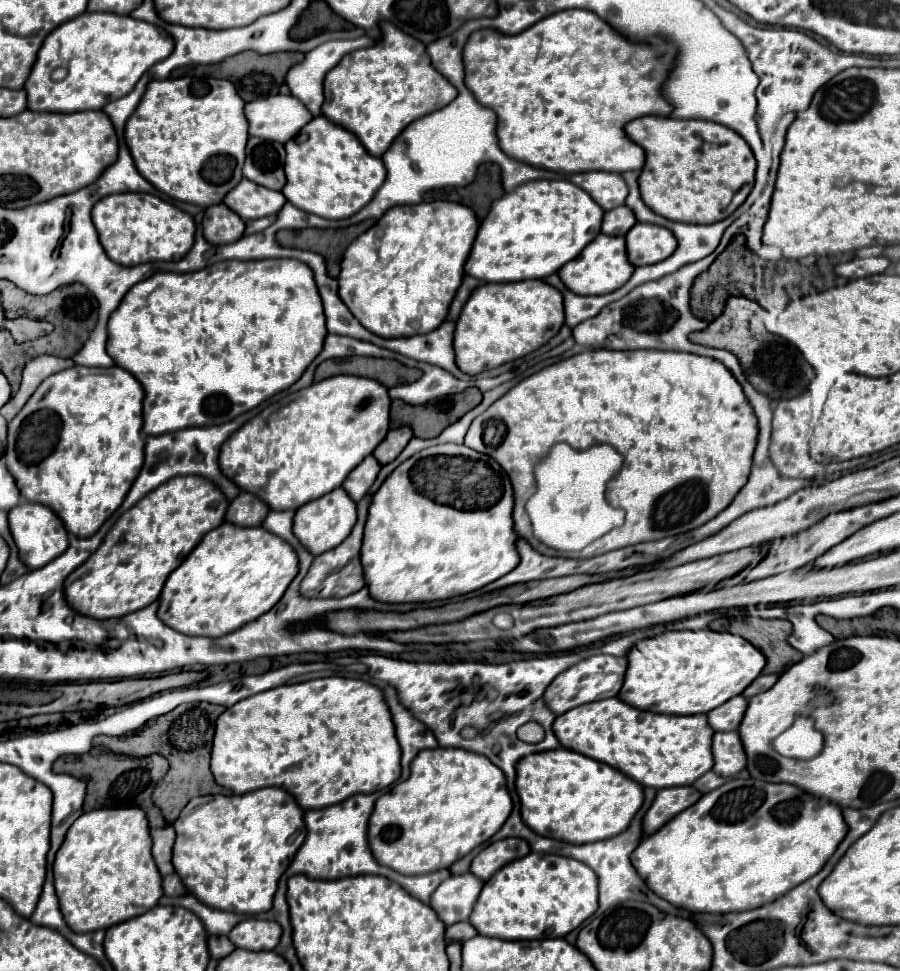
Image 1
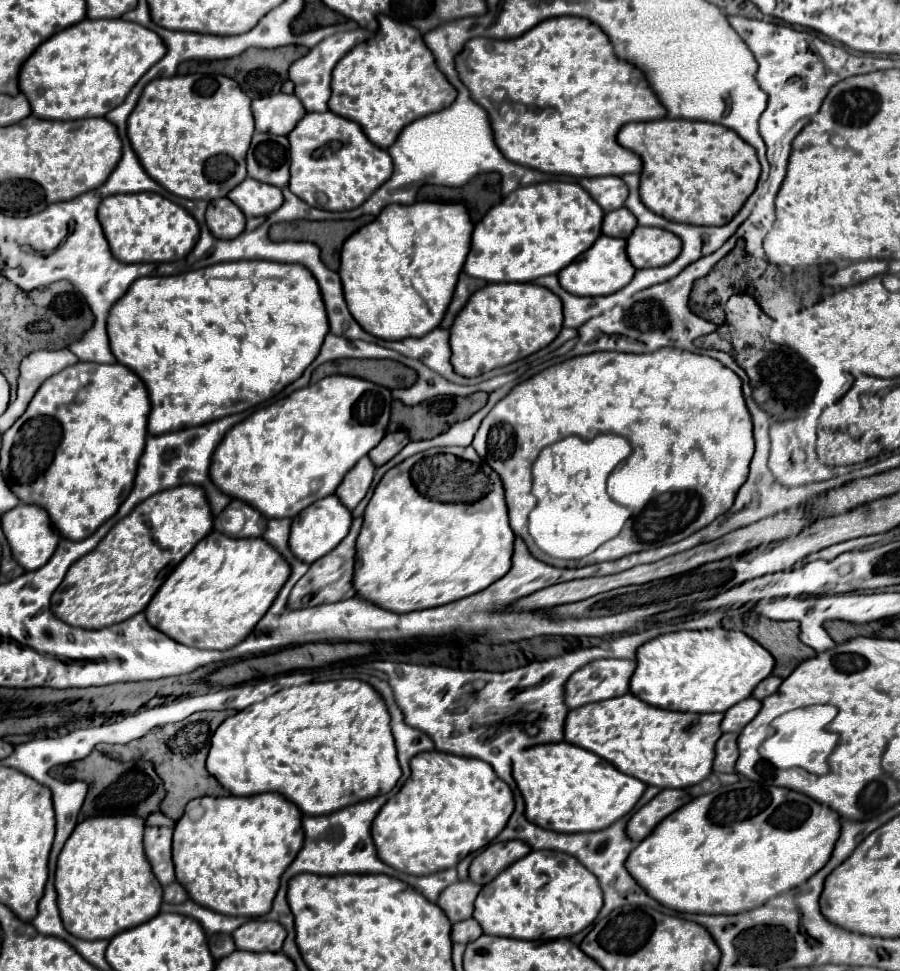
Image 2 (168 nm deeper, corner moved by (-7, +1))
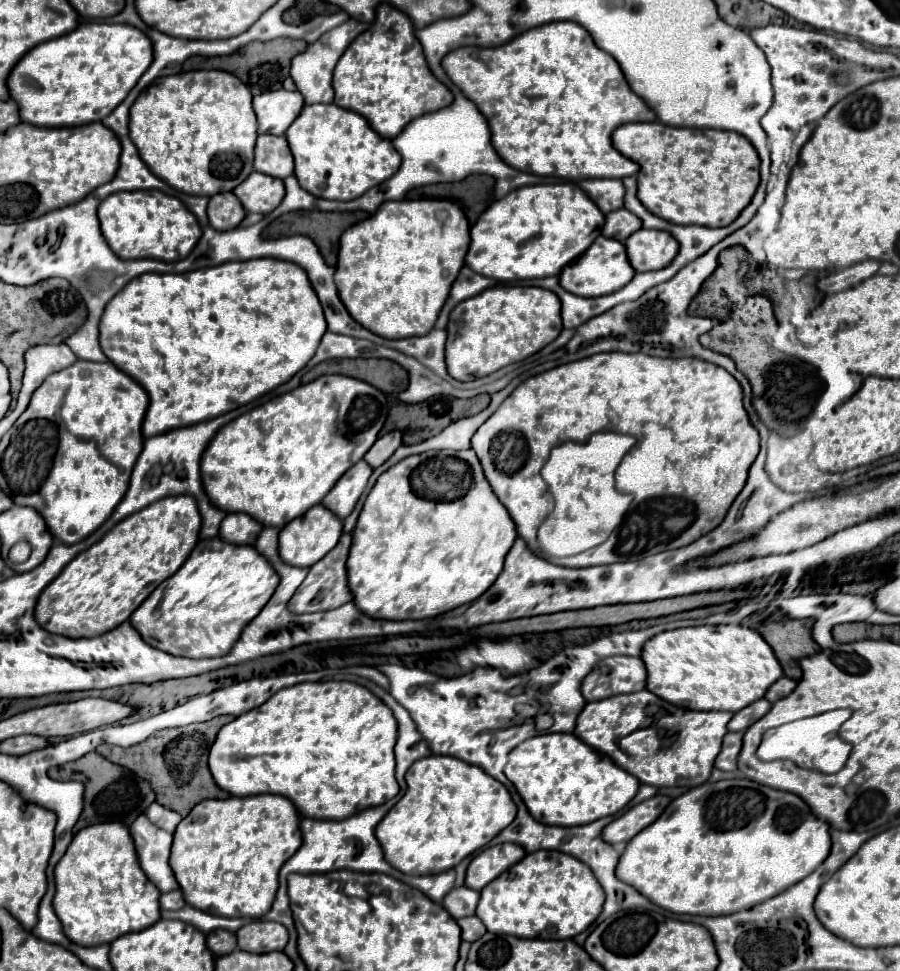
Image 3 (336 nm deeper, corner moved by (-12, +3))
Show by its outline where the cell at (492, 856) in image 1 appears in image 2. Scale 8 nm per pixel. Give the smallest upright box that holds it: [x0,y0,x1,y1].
[469,840,531,886]

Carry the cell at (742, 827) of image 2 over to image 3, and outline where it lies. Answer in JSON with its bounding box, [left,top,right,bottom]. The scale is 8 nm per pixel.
[616,778,830,916]

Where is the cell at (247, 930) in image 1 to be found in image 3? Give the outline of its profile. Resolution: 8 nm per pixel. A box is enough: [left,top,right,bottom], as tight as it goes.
[238,922,288,952]

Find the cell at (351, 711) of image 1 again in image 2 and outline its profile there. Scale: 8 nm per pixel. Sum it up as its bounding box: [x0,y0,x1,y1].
[207,680,401,814]

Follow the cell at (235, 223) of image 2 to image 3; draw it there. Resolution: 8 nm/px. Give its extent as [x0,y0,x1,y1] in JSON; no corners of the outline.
[208,194,246,230]

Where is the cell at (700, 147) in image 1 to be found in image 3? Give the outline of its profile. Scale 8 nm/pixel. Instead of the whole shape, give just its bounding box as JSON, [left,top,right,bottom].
[612,122,760,228]

